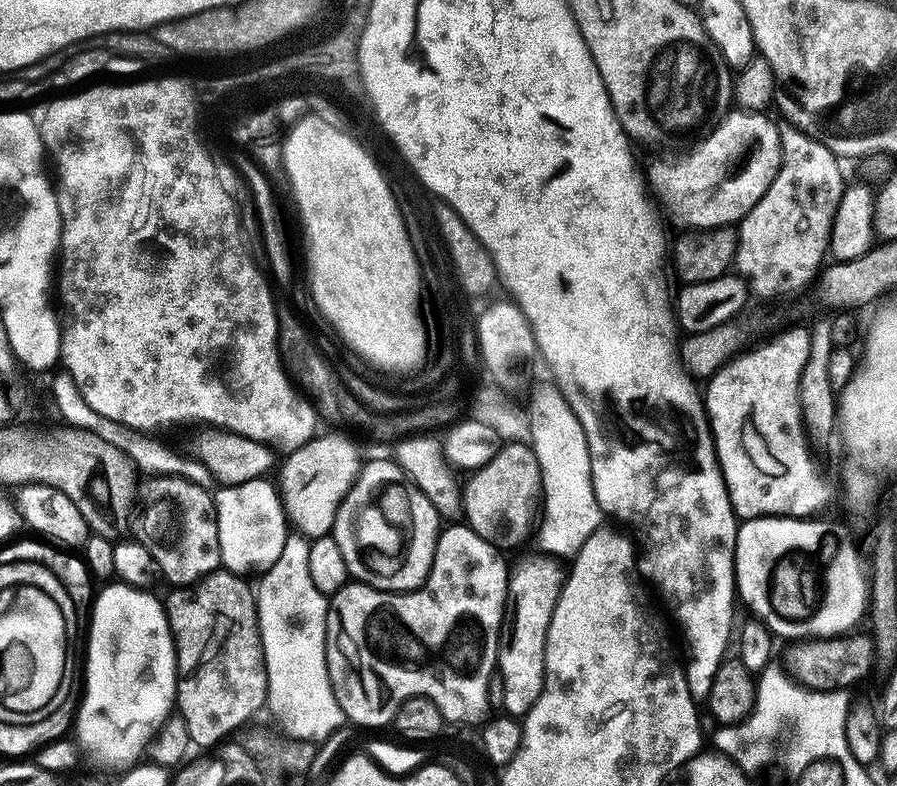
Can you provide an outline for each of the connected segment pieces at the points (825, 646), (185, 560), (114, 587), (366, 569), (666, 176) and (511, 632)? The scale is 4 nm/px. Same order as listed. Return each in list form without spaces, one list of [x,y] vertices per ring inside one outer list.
[[[871,635],[830,636],[827,638],[800,638],[784,652],[783,667],[798,684],[818,692],[835,693],[836,688],[848,688],[856,684],[876,664],[876,651]]]
[[[154,476],[143,481],[142,508],[143,504],[144,517],[140,520],[139,535],[156,560],[159,575],[163,579],[165,576],[170,582],[169,585],[192,584],[221,567],[216,508],[213,504],[213,493],[209,489],[196,486],[194,482],[186,481],[180,476]]]
[[[108,582],[101,588],[104,589],[95,593],[92,622],[86,628],[88,677],[82,680],[82,695],[74,717],[74,740],[79,751],[83,755],[85,752],[97,764],[97,769],[127,770],[147,753],[158,729],[168,716],[173,715],[176,703],[176,644],[172,641],[161,597],[151,596],[151,591],[123,582]]]
[[[391,459],[372,460],[361,467],[356,480],[350,486],[346,498],[336,511],[330,535],[338,542],[342,558],[346,558],[349,577],[384,592],[412,592],[424,586],[434,562],[436,540],[442,531],[442,518],[434,510],[430,498],[418,490],[418,486]]]
[[[732,110],[695,145],[696,150],[677,164],[664,168],[656,176],[656,184],[664,191],[668,204],[692,230],[727,228],[739,225],[744,216],[770,190],[770,182],[780,169],[780,130],[777,121],[767,120],[759,111]]]
[[[551,554],[528,556],[508,577],[508,598],[504,606],[506,623],[500,630],[498,675],[502,678],[502,708],[513,718],[523,718],[542,694],[544,685],[544,643],[558,602],[564,589],[566,568]]]

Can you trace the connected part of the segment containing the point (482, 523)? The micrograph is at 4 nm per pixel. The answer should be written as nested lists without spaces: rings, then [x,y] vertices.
[[[505,443],[490,462],[468,478],[462,484],[462,516],[469,528],[501,550],[522,543],[531,532],[533,535],[542,504],[542,489],[538,458],[527,443]]]

